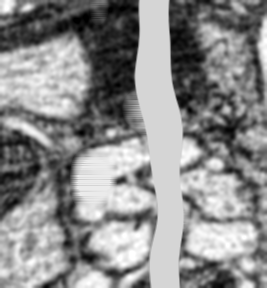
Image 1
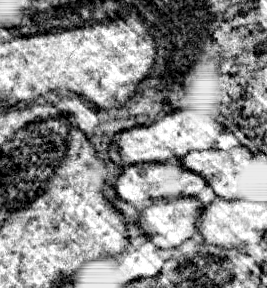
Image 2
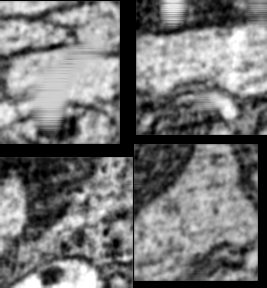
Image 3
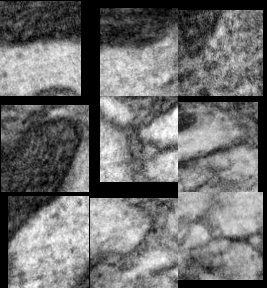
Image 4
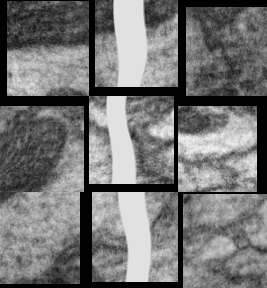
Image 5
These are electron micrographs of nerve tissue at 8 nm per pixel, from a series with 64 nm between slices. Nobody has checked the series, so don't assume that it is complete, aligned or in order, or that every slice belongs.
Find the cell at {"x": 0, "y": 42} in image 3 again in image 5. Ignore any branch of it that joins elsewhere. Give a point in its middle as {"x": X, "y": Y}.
{"x": 183, "y": 178}

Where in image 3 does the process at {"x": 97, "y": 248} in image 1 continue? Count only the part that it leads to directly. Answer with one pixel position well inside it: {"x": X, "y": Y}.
{"x": 26, "y": 74}

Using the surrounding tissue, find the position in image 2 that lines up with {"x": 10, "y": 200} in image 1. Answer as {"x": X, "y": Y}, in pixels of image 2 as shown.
{"x": 36, "y": 180}

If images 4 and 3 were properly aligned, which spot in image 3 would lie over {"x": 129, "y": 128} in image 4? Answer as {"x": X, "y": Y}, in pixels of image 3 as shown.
{"x": 253, "y": 128}

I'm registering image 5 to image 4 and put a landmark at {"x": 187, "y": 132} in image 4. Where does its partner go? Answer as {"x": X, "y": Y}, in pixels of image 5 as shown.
{"x": 201, "y": 134}

